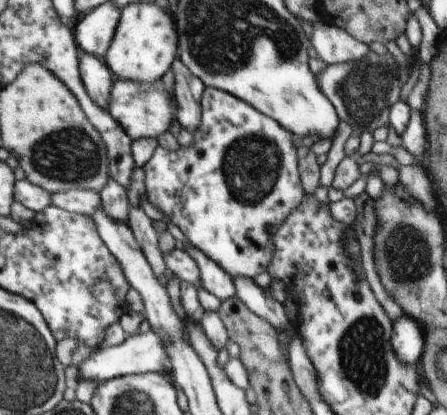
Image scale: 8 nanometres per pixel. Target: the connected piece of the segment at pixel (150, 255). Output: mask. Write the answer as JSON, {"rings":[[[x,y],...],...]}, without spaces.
{"rings":[[[129,207],[129,221],[127,222],[127,226],[132,229],[136,242],[140,245],[152,270],[158,276],[164,273],[167,266],[165,265],[163,253],[158,247],[158,234],[152,225],[153,220],[141,208]]]}

